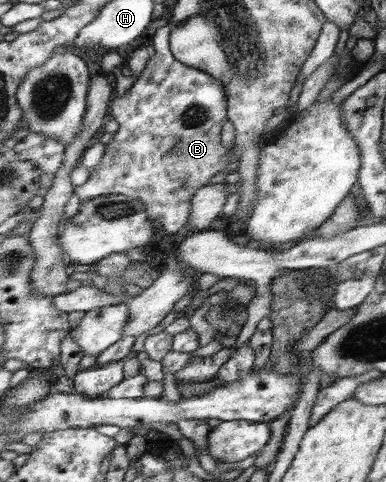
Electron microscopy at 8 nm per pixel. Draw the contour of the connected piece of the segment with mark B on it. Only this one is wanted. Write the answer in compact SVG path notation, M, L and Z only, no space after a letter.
M170 26L157 28L151 44L155 55L149 57L147 67L135 78L130 90L123 96L111 97L109 112L113 114L113 140L105 145L103 161L90 170L89 180L74 189L81 201L99 195L121 195L144 204L147 216L159 222L167 235L177 234L190 218L191 199L197 189L229 164L228 149L221 145L221 123L225 119L227 99L223 83L199 68L184 64L173 56L169 44Z

